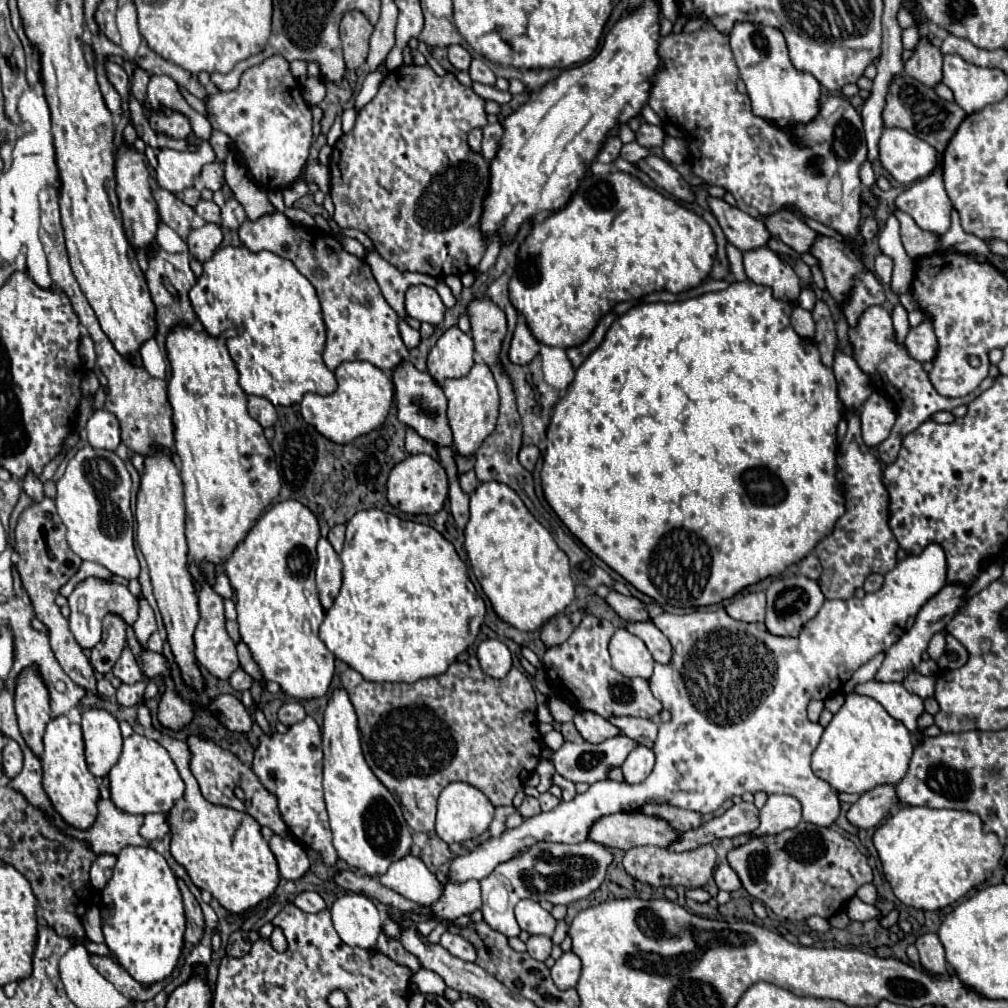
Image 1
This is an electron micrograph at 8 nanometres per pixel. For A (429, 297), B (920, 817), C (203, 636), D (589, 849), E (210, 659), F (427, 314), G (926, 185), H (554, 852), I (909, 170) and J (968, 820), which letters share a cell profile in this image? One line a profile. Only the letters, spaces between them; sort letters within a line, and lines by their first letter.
A F
B J
C E
D H
G
I

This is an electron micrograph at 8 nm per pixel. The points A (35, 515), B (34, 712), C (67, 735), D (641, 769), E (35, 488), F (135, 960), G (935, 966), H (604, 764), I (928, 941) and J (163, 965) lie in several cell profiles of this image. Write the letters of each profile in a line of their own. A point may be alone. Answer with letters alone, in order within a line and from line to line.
A
B
C
D
E
F J
G I
H

